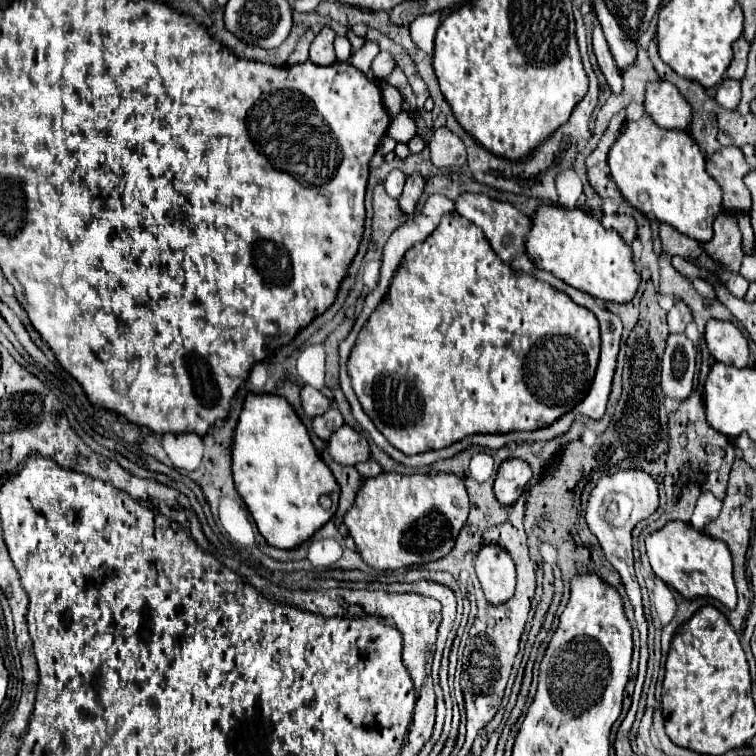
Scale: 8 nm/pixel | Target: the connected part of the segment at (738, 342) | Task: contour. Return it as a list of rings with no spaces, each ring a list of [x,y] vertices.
[[[710,320],[706,324],[704,340],[706,340],[710,354],[718,362],[726,366],[738,366],[738,368],[750,364],[748,342],[732,322]]]

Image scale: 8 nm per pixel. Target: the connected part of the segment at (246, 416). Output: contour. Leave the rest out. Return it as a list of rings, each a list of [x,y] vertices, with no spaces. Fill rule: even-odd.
[[[246,396],[230,446],[230,464],[236,492],[270,546],[282,550],[300,546],[336,512],[340,488],[312,446],[306,426],[280,396]],[[322,494],[332,494],[332,506],[328,510],[318,502]]]

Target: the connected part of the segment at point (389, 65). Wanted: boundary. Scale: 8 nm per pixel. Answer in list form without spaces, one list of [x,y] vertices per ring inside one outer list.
[[[380,54],[376,56],[374,64],[372,64],[372,76],[374,78],[386,78],[394,68],[394,60],[388,54]]]

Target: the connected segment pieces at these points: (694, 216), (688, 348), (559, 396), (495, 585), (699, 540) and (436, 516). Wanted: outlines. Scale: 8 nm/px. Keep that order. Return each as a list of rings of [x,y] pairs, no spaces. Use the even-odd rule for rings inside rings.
[[[642,116],[636,122],[626,122],[624,132],[614,142],[608,152],[610,176],[620,188],[622,196],[640,212],[656,216],[658,222],[670,224],[678,232],[684,232],[692,240],[706,244],[712,240],[712,222],[722,212],[722,190],[720,184],[706,172],[704,168],[704,154],[700,152],[698,144],[690,138],[684,130],[662,130],[658,128],[648,116]]]
[[[670,334],[662,358],[662,394],[684,402],[692,394],[696,348],[686,334]]]
[[[450,212],[442,216],[436,230],[424,242],[412,246],[402,258],[384,300],[370,314],[368,322],[362,326],[356,338],[356,344],[348,358],[348,376],[364,412],[370,416],[370,420],[374,420],[374,426],[382,432],[382,436],[386,436],[386,440],[400,452],[414,456],[446,448],[470,434],[486,434],[486,432],[502,434],[510,430],[540,430],[550,426],[554,420],[570,412],[576,404],[580,404],[586,398],[596,372],[598,354],[600,354],[600,328],[598,320],[590,310],[574,304],[566,294],[558,292],[550,284],[540,282],[530,274],[512,270],[494,254],[486,236],[478,226],[474,226],[464,216]]]
[[[484,544],[474,558],[476,576],[490,604],[502,604],[514,594],[516,568],[510,554],[498,544]]]
[[[670,522],[646,538],[646,554],[654,574],[668,586],[676,588],[684,598],[710,596],[730,610],[736,608],[738,596],[732,578],[732,556],[722,540],[714,540],[704,532],[698,532],[686,522]]]
[[[382,472],[376,478],[366,478],[352,508],[344,516],[344,524],[356,542],[356,550],[362,560],[374,570],[398,570],[412,564],[426,564],[444,558],[466,524],[468,518],[468,494],[464,482],[456,474],[412,474],[402,476],[396,472]]]

